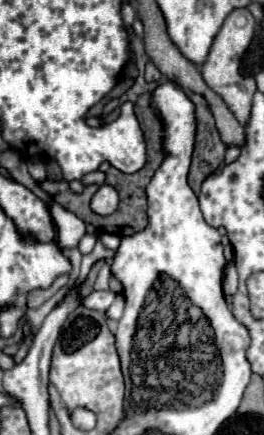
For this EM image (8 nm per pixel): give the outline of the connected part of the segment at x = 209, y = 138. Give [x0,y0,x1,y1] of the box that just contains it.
[187,91,225,195]

